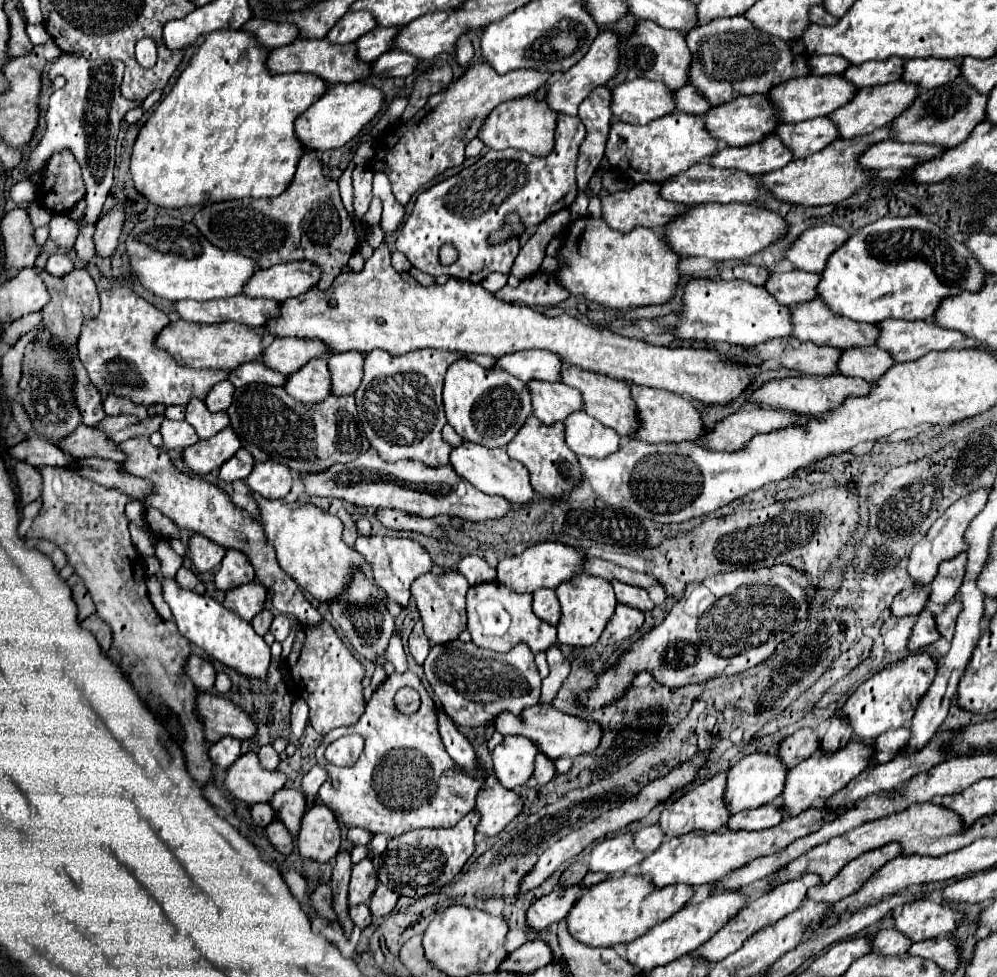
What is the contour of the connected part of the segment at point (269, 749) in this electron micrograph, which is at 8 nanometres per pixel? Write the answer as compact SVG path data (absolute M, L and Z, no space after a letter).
M264 745L260 751L258 751L258 757L260 757L260 763L264 765L264 769L276 769L278 767L278 763L280 763L280 757L278 757L278 753L274 751L274 747L272 745Z

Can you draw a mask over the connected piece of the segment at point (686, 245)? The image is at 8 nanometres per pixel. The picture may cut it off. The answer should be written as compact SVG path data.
M710 203L710 205L694 205L684 217L678 217L670 225L666 225L664 237L672 243L672 249L684 257L708 257L712 261L728 261L728 259L748 259L758 251L770 247L778 239L788 233L788 225L782 215L744 203Z

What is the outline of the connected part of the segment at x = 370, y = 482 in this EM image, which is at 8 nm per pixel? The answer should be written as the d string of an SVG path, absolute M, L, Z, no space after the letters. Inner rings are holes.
M368 449L360 459L350 461L346 465L338 463L324 473L302 475L308 495L320 497L336 497L360 507L382 507L382 509L400 509L420 517L436 517L436 515L450 515L462 517L472 521L486 521L502 517L510 503L502 497L490 497L480 493L470 483L466 483L458 473L454 473L452 465L442 467L428 467L420 461L396 461L388 463Z

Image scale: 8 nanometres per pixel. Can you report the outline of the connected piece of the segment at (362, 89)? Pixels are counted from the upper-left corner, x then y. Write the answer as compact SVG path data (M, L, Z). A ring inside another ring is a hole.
M372 83L332 85L322 99L318 99L306 113L298 117L296 133L308 149L316 151L338 149L348 141L352 141L380 113L382 105L384 105L384 93Z

